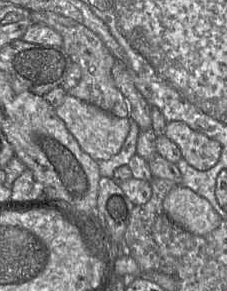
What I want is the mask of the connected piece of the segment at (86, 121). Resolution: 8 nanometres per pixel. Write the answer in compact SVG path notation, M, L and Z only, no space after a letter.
M66 94L63 103L56 108L56 114L62 119L81 149L95 161L108 160L122 148L130 129L130 118L119 118L99 107L86 103Z

